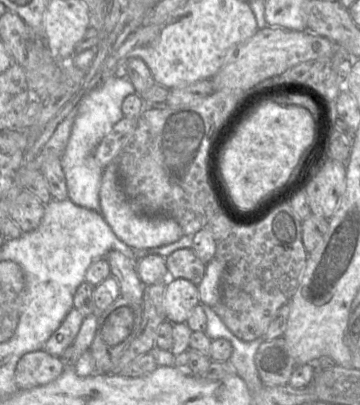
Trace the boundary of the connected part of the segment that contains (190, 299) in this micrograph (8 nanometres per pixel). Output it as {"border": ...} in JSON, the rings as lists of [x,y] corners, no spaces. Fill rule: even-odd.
{"border":[[[168,278],[164,295],[166,320],[172,324],[185,323],[192,310],[200,304],[198,286],[184,278]]]}

